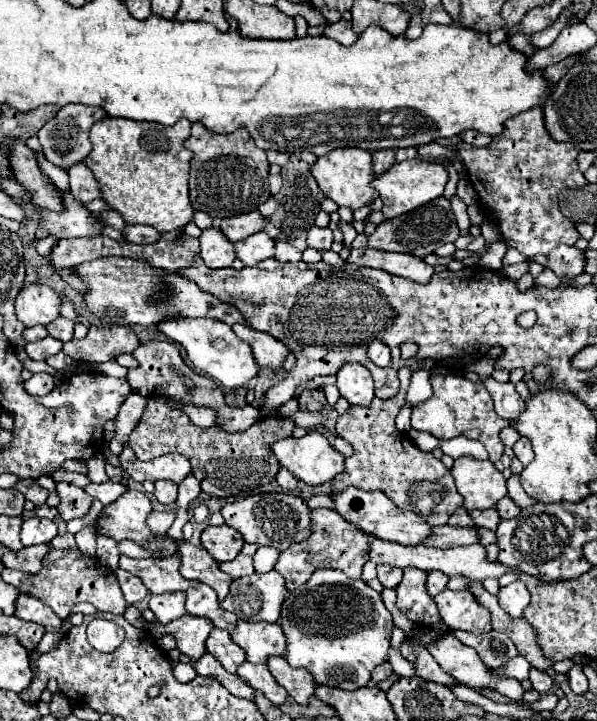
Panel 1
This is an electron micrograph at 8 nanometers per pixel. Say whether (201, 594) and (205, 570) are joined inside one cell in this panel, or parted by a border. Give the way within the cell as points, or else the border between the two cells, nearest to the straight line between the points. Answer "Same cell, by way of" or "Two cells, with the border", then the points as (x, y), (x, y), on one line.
Two cells, with the border (198, 583), (209, 585), (214, 591), (216, 591), (218, 601), (220, 602)

